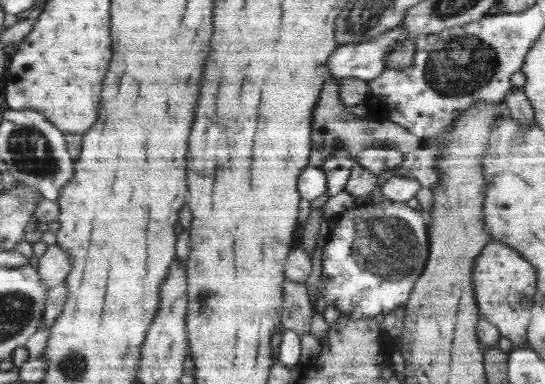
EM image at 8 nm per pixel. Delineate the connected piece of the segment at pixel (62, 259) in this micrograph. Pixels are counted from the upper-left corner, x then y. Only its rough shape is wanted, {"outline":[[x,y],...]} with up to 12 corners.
{"outline":[[50,245],[33,265],[50,289],[72,269],[69,251]]}

